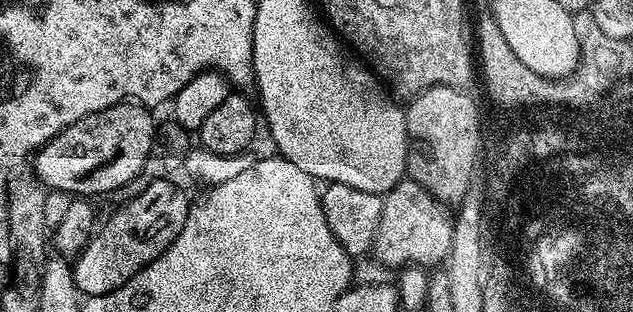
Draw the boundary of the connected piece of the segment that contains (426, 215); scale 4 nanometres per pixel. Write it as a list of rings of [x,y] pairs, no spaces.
[[[410,180],[398,182],[392,190],[382,195],[382,199],[381,220],[377,224],[377,232],[371,245],[376,260],[383,266],[395,266],[394,268],[406,268],[412,265],[420,268],[438,267],[442,263],[439,261],[442,258],[444,261],[451,253],[451,237],[454,230],[452,215],[450,213],[447,215],[448,207],[438,202],[425,188],[421,188],[421,184]]]

